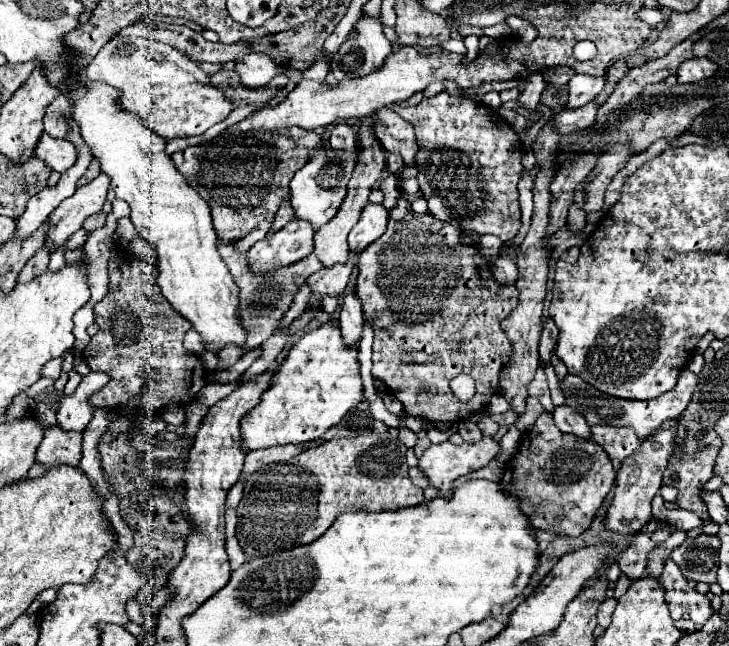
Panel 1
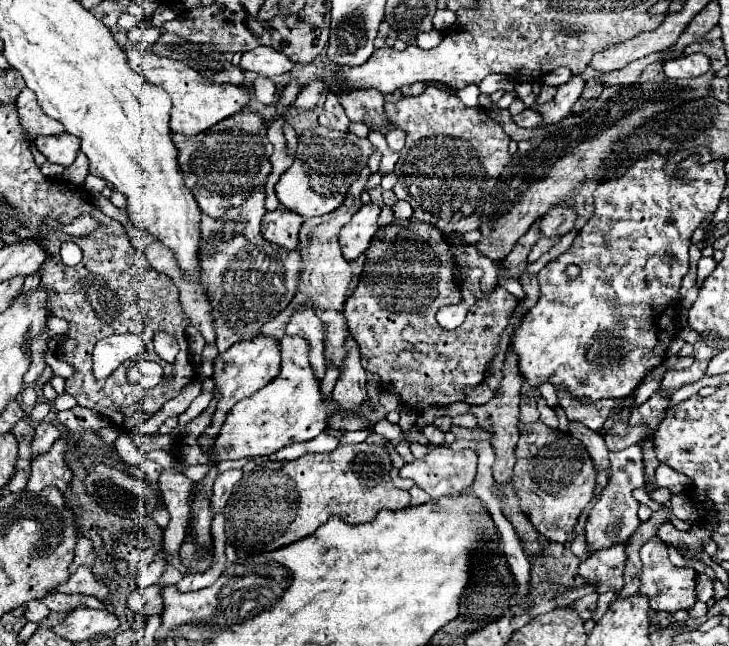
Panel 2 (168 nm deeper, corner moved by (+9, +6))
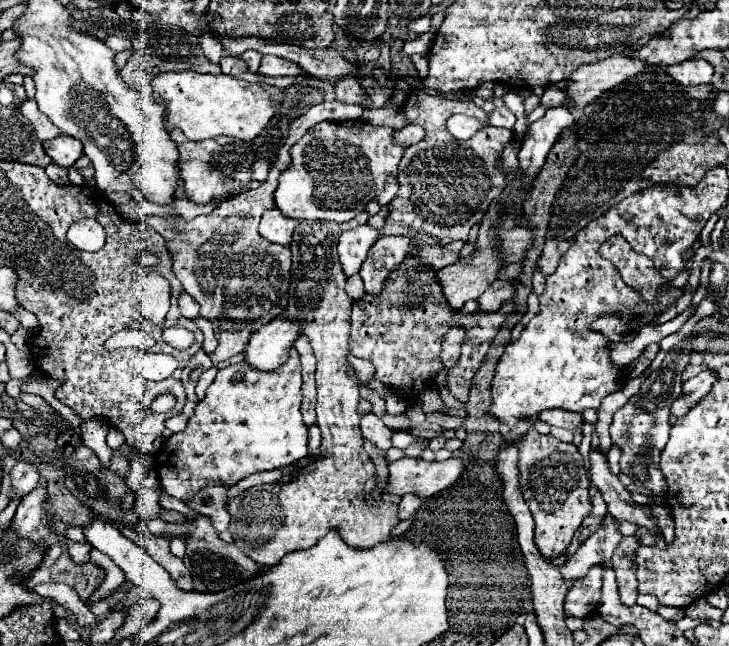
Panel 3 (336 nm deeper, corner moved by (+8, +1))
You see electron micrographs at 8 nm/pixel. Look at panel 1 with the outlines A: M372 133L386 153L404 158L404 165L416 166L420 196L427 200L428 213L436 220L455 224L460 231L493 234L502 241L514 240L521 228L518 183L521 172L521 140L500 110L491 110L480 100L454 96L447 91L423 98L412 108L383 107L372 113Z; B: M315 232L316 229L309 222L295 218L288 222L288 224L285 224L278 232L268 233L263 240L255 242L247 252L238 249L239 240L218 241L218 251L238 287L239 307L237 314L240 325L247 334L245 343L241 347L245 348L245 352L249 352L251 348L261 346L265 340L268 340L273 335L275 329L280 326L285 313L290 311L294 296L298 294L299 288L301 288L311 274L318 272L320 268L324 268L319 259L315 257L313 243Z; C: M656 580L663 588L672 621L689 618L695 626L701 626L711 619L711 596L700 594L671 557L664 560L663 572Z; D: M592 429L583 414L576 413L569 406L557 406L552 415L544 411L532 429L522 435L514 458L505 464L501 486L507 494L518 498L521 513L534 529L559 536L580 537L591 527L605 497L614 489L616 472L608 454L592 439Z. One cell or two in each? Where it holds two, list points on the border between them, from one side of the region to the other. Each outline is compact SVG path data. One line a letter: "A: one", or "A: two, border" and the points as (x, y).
A: two, border (394, 107), (393, 109), (412, 125), (417, 145), (414, 155), (415, 165)
B: two, border (247, 252), (249, 266), (255, 272), (264, 272), (288, 265), (313, 253)
C: one
D: two, border (552, 415), (554, 423), (562, 431), (578, 437), (591, 439)

